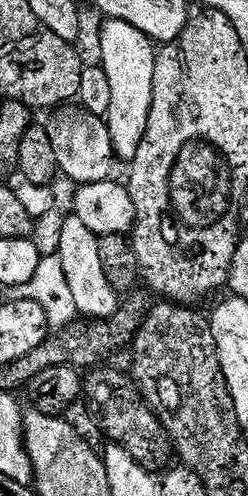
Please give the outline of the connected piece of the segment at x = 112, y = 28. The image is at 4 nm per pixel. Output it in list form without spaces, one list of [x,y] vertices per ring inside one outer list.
[[[110,18],[100,34],[101,65],[110,80],[113,96],[107,114],[108,131],[112,137],[112,149],[117,159],[135,158],[142,140],[148,134],[148,117],[154,100],[154,70],[157,47],[140,29],[126,24],[124,19]]]

